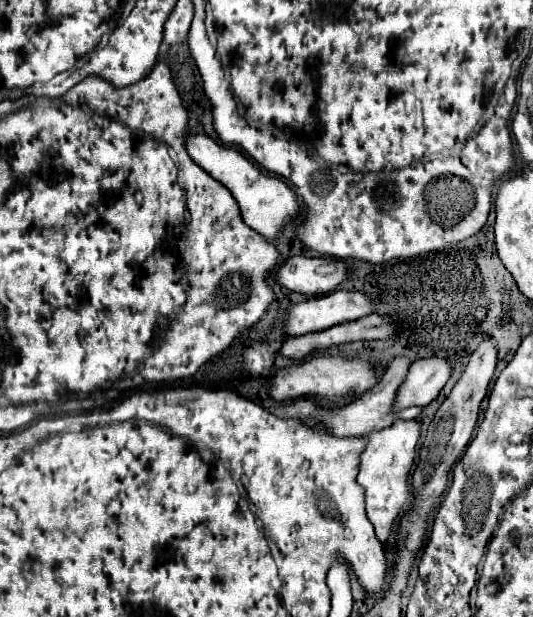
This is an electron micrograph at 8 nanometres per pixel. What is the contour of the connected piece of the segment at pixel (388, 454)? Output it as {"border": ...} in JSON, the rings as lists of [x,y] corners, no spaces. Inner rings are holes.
{"border":[[[394,421],[388,429],[372,431],[366,439],[366,449],[360,455],[360,466],[357,475],[358,485],[366,491],[366,515],[374,525],[376,537],[380,543],[388,543],[394,521],[406,511],[412,503],[412,493],[408,487],[408,477],[416,457],[416,443],[420,439],[418,421]]]}

